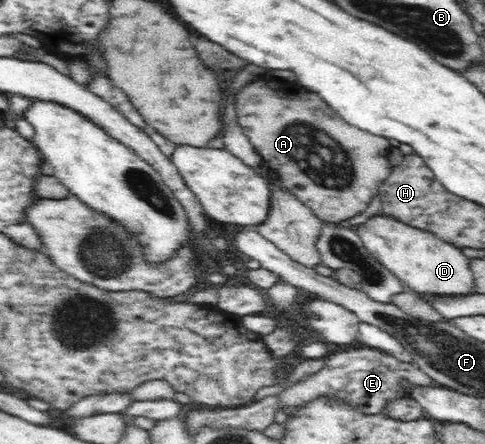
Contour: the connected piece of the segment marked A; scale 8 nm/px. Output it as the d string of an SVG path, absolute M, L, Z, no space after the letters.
M260 78L260 80L256 80L256 82L251 81L243 86L234 96L234 100L237 110L237 123L243 128L244 134L246 134L249 141L254 145L257 153L266 162L268 167L278 175L285 187L298 200L300 200L300 202L309 206L322 222L329 224L342 222L342 220L348 220L348 218L352 218L352 216L356 216L356 214L360 214L366 210L371 200L379 194L379 187L386 180L386 178L388 178L388 175L393 168L387 157L389 154L388 148L392 147L389 145L387 138L378 135L374 136L374 134L368 134L368 131L363 131L361 128L348 124L337 114L337 112L334 112L334 109L330 108L330 106L326 106L324 101L313 92L303 92L302 90L298 92L289 92L286 85L280 84L280 80L274 80L274 82L264 82L264 80Z

